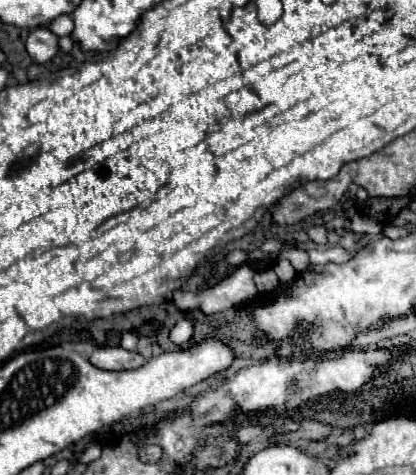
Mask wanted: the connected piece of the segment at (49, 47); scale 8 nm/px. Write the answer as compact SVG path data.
M38 27L28 33L26 51L34 61L44 63L58 53L58 37L50 33L46 27Z

